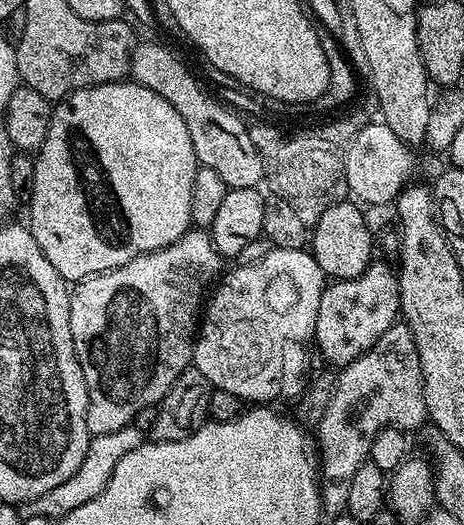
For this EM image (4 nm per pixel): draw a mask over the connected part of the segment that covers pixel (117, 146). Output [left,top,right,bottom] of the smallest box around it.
[28,78,199,282]

